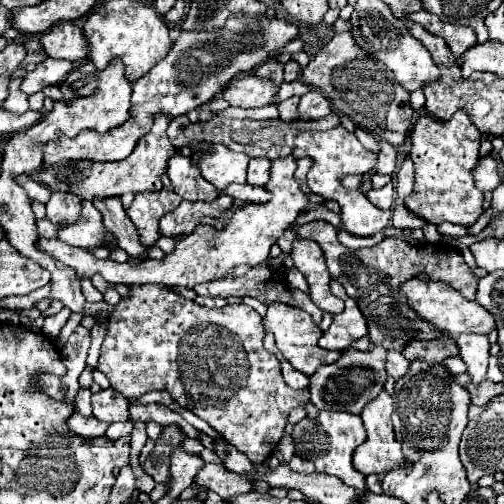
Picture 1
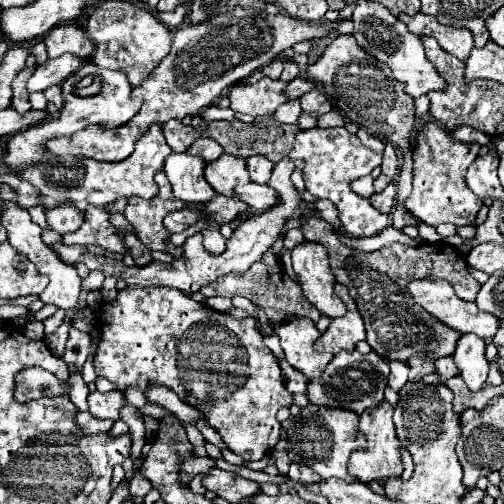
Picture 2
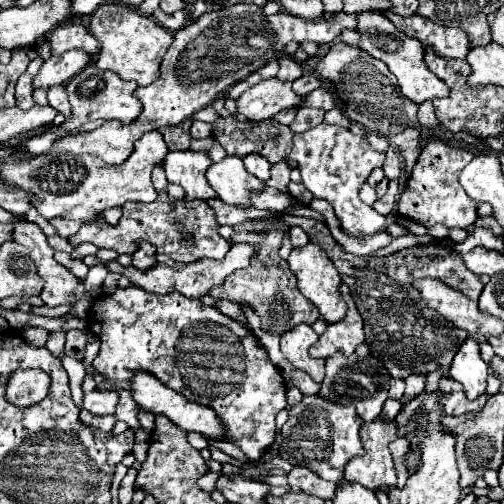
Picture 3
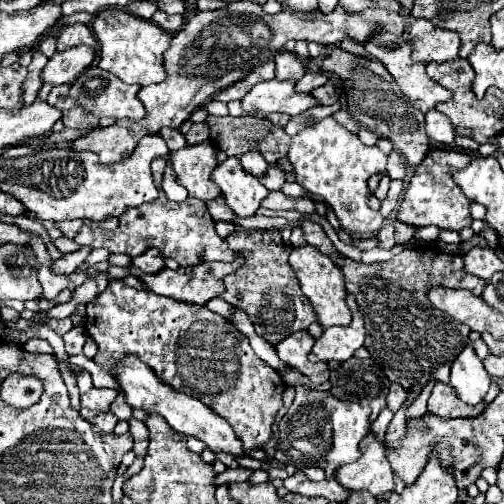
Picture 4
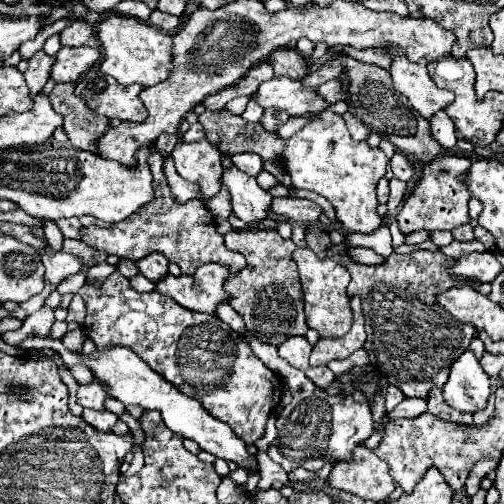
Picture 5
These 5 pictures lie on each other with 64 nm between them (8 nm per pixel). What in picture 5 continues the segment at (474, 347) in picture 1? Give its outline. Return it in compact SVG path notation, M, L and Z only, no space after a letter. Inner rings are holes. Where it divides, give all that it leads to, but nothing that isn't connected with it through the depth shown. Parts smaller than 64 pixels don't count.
M468 348L450 368L450 378L444 384L444 398L462 412L476 412L486 406L490 394L490 376Z

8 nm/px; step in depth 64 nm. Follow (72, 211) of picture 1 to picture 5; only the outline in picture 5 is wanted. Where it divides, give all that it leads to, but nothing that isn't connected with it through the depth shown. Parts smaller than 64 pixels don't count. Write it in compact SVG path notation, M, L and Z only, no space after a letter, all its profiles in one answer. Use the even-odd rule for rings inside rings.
M78 218L58 220L56 224L58 224L58 228L62 230L62 234L64 234L66 238L80 238L80 228L82 228L82 224L80 224Z

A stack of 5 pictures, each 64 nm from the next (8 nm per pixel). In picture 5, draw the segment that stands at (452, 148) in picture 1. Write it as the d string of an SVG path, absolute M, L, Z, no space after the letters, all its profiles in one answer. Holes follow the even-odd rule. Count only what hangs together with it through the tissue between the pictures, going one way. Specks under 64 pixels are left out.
M444 154L444 156L438 156L436 160L432 160L428 166L424 166L422 178L416 182L414 190L410 192L402 210L396 216L400 230L404 234L410 234L416 230L430 230L430 232L432 230L454 230L462 224L468 224L470 222L470 216L468 216L470 194L464 188L464 184L458 180L458 176L462 172L468 172L470 164L472 162L464 156Z

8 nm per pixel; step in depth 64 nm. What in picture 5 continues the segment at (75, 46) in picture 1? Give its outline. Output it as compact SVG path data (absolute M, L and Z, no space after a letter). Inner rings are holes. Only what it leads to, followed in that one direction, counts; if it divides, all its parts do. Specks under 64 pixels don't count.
M76 20L68 28L64 28L60 32L60 42L62 46L92 46L92 48L100 46L94 26L86 24L84 20Z

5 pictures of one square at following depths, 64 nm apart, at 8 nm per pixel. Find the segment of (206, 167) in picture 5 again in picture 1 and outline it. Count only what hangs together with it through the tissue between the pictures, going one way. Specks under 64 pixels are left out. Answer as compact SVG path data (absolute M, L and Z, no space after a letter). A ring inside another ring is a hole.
M182 154L172 156L168 162L168 178L174 186L174 192L188 202L216 200L220 194L216 188L212 188L210 182L200 176L200 170L190 164L190 158Z

